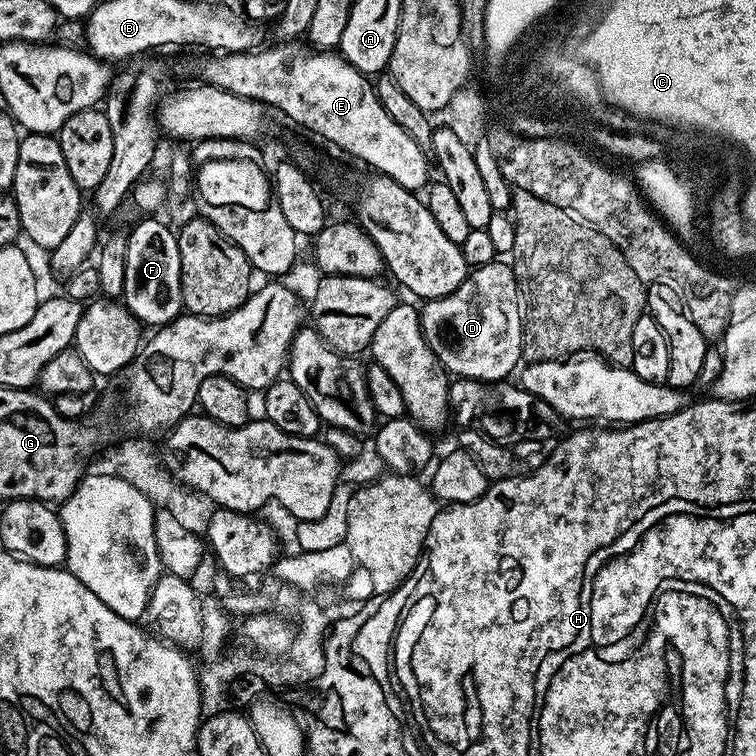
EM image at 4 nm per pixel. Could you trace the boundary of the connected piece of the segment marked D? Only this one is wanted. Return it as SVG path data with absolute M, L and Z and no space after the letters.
M493 262L469 271L453 293L429 300L419 309L420 328L438 362L453 377L503 381L517 371L524 355L522 297L507 263Z

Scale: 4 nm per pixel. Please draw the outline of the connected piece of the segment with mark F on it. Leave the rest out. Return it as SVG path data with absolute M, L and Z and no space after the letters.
M144 218L136 229L128 232L126 250L126 282L122 303L141 325L163 326L181 315L184 299L180 293L180 255L176 232L168 229L160 218Z

